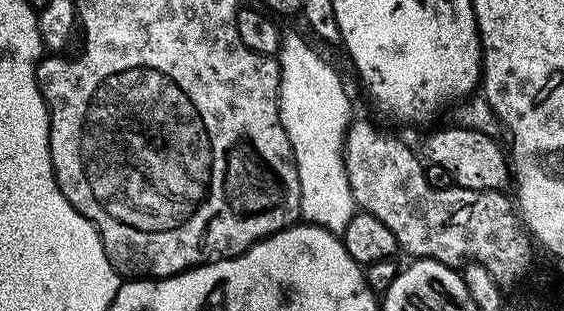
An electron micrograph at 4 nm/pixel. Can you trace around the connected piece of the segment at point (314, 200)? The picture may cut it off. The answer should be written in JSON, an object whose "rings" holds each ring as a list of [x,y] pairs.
{"rings":[[[285,31],[276,59],[281,74],[278,109],[300,174],[301,217],[307,223],[340,234],[356,211],[343,162],[346,131],[352,119],[350,98],[339,74],[306,44],[302,35]]]}

